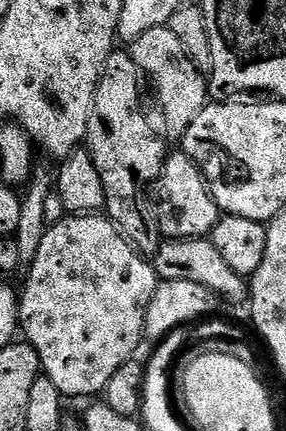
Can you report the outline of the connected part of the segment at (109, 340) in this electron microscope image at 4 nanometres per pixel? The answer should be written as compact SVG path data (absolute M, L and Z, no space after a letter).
M102 214L97 215L71 215L51 227L47 227L44 239L40 242L40 248L37 249L36 260L31 262L28 270L28 278L25 288L22 288L19 299L19 325L25 339L41 358L43 373L52 380L57 390L63 397L82 398L94 394L101 395L116 374L118 368L122 367L128 359L137 355L137 348L145 337L146 316L148 304L151 303L152 296L155 295L155 289L159 284L159 277L154 270L153 263L148 261L143 255L134 249L120 229Z

